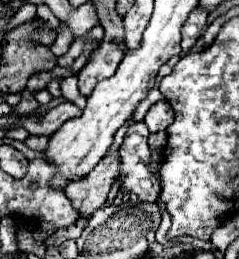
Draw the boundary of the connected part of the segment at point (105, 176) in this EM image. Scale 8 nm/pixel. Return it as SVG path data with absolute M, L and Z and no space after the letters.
M110 152L82 180L70 180L66 184L66 188L64 188L66 196L72 200L74 208L80 212L80 216L90 218L94 210L98 210L106 204L108 192L118 176L120 166L122 164L120 164L118 152Z

